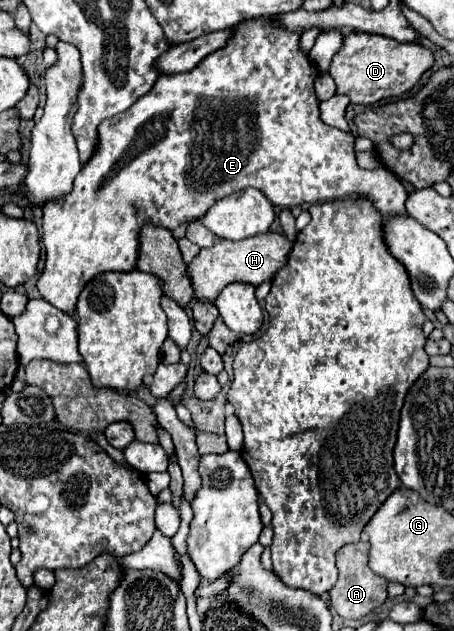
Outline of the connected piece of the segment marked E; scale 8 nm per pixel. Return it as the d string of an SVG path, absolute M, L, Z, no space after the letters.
M263 16L257 20L245 20L241 24L235 26L235 36L229 40L229 44L213 54L209 54L203 62L199 62L191 72L185 74L165 74L163 78L157 80L155 88L151 88L151 92L147 96L141 96L135 106L131 106L127 112L107 118L99 124L99 144L97 144L97 152L95 156L89 160L89 164L85 164L79 172L79 176L75 178L73 190L71 194L67 194L63 200L53 200L49 204L43 206L43 224L41 224L41 240L43 246L47 250L47 258L45 258L45 270L41 274L41 278L37 280L37 288L41 292L41 298L47 300L49 304L53 304L55 308L59 308L61 312L67 312L69 316L75 314L75 304L79 298L79 292L87 286L87 282L91 282L95 276L103 274L103 272L131 272L135 268L135 260L137 260L137 232L141 228L141 224L151 222L157 226L165 226L169 230L175 230L179 224L183 222L191 222L191 220L199 220L207 214L207 210L221 198L239 192L243 188L259 188L261 192L265 192L267 200L275 206L283 206L283 208L293 208L293 206L303 206L303 204L315 204L315 202L325 202L325 200L339 200L345 196L361 196L361 198L369 198L373 202L373 206L383 214L407 214L405 212L405 200L407 200L407 190L405 186L391 176L389 170L385 168L375 168L375 170L363 170L357 166L355 162L355 136L351 132L343 132L339 128L327 126L325 122L321 122L319 118L319 100L315 96L313 90L313 82L317 78L317 68L311 66L309 58L305 54L299 52L299 34L289 32L289 30L281 30L281 28L273 28L271 26L271 18Z

